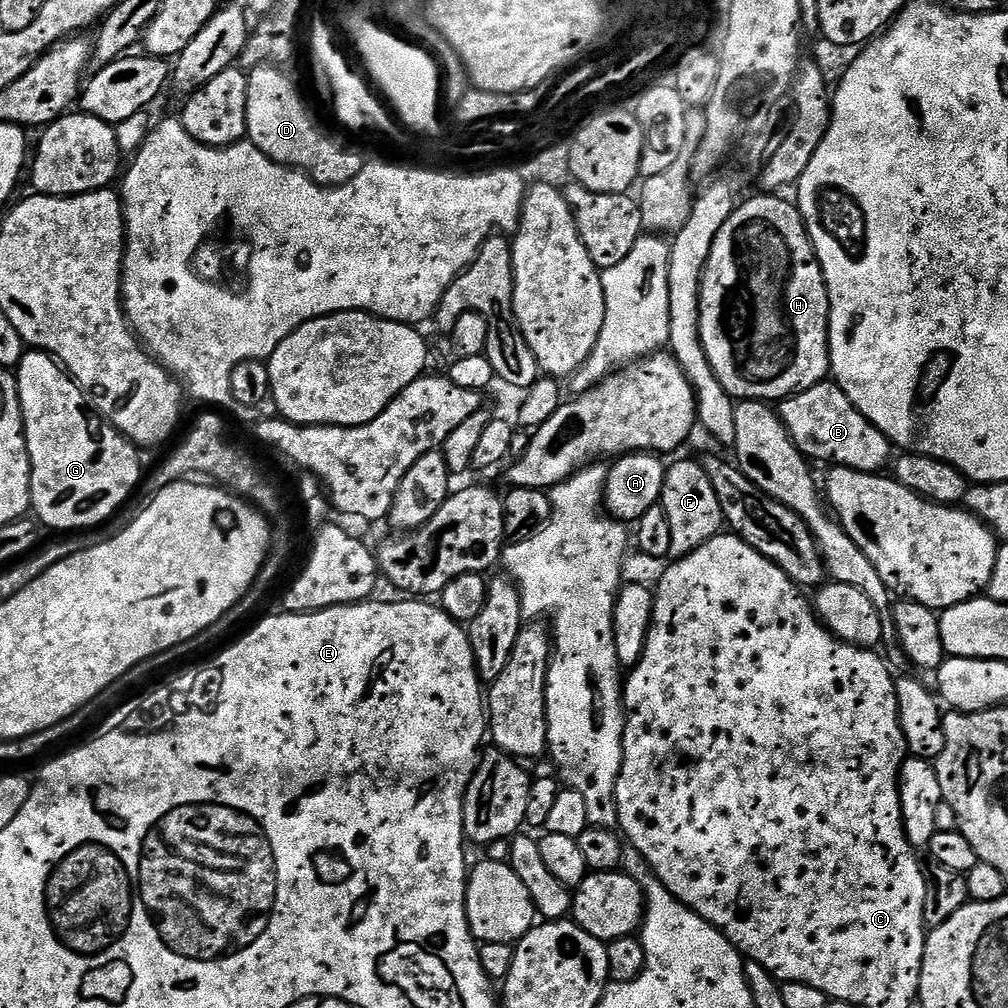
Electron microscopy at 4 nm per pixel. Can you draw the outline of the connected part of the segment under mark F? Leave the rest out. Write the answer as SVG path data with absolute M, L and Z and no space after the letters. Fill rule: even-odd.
M699 459L676 460L667 465L667 470L659 507L666 510L666 518L670 522L668 556L672 560L681 560L686 554L698 550L698 546L710 542L710 538L721 535L725 531L726 523L718 494L714 492L713 483L700 465Z

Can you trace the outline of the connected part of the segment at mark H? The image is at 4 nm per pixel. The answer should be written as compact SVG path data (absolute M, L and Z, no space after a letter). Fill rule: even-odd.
M760 194L752 196L748 201L737 203L736 209L726 218L722 230L718 230L718 238L714 238L714 246L710 250L710 258L706 262L706 270L702 278L700 291L700 333L702 346L706 346L706 358L710 358L710 366L714 366L714 374L718 374L718 382L737 401L762 400L779 402L785 396L794 396L798 392L810 390L816 384L825 383L829 379L832 366L832 355L828 349L828 319L830 318L830 302L828 287L824 281L824 271L816 257L812 239L808 236L808 227L800 216L800 210L791 199L783 200L780 194Z

